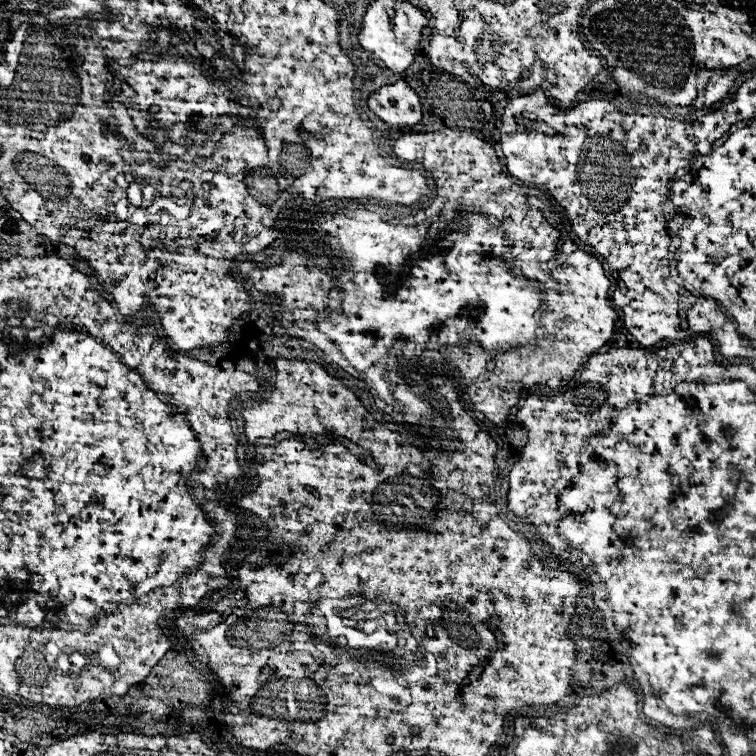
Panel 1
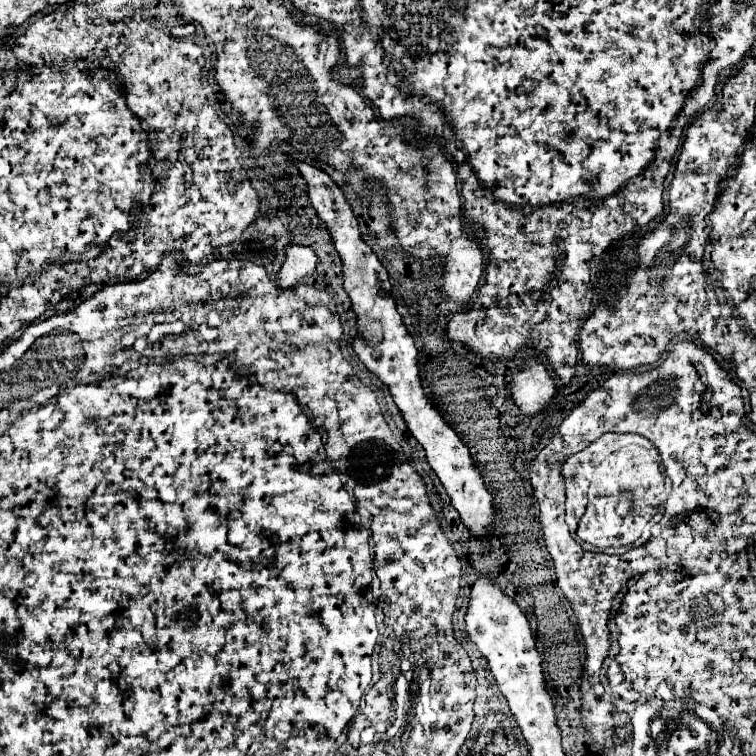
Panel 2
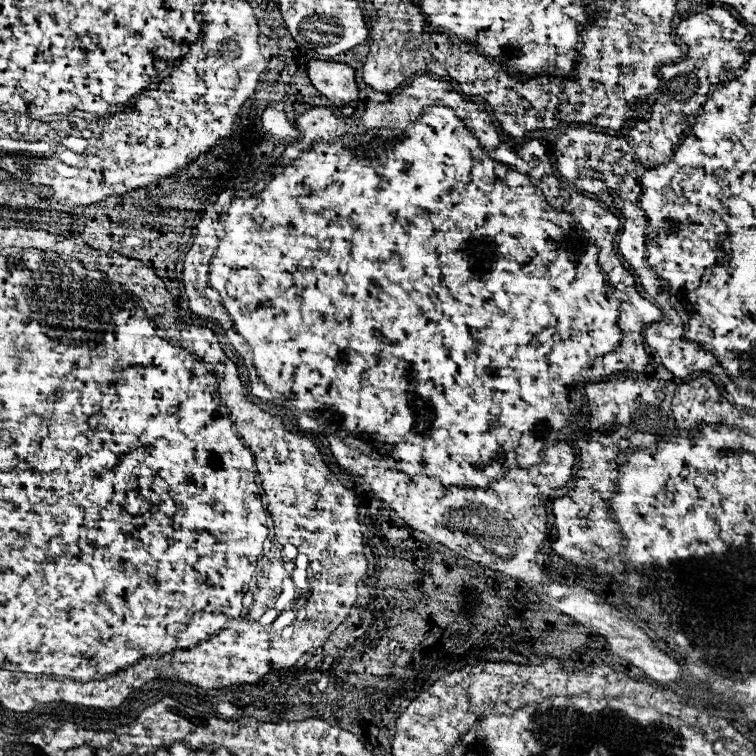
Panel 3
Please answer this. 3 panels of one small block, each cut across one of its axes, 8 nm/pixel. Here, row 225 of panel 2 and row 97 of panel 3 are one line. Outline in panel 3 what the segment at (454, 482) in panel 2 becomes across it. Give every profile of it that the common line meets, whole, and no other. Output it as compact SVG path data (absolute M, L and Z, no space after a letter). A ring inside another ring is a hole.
M310 60L306 62L308 78L312 86L328 98L338 112L352 116L358 104L358 88L354 82L354 70L342 62Z

